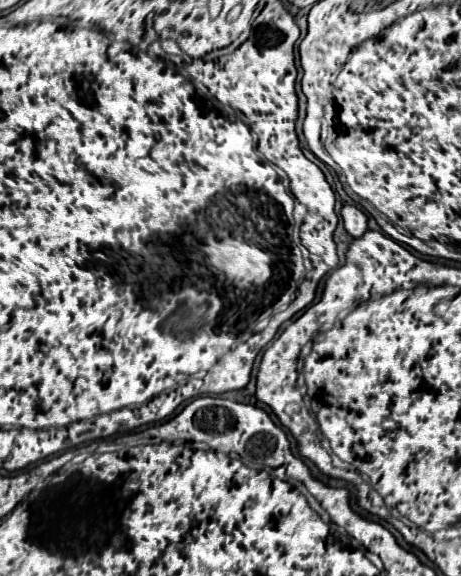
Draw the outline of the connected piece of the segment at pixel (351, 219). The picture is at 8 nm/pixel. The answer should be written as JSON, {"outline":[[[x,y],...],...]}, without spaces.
{"outline":[[[343,205],[341,209],[341,215],[343,215],[343,223],[345,223],[345,229],[351,237],[359,239],[365,235],[367,231],[367,217],[361,209],[353,207],[353,205]]]}

